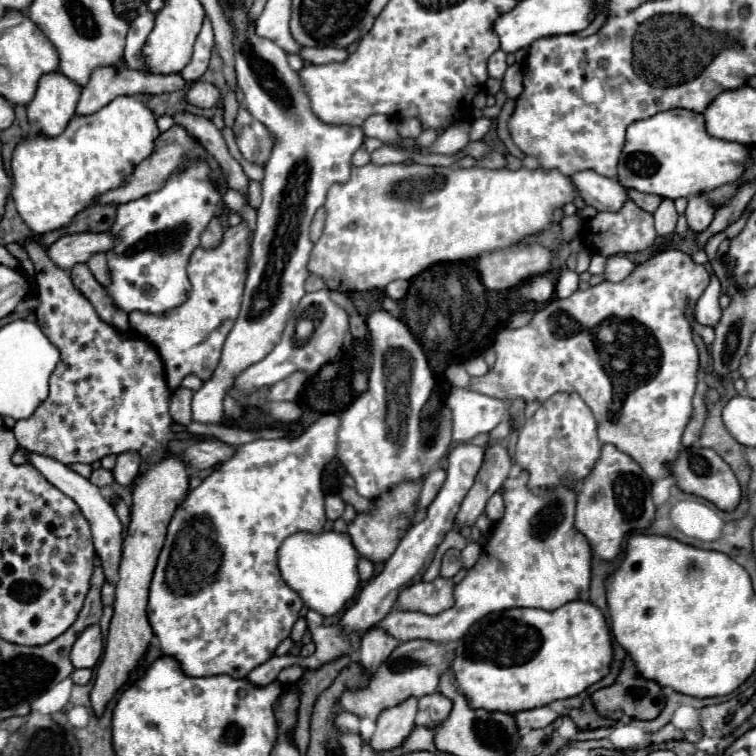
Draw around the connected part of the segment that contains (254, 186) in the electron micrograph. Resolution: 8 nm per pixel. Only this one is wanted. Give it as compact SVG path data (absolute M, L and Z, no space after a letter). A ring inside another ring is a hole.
M249 182L247 200L249 200L249 206L253 206L255 210L261 206L261 184L259 182Z

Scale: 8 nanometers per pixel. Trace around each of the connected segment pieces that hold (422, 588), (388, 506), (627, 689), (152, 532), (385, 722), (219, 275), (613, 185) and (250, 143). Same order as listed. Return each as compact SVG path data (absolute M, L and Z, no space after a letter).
M443 576L433 582L415 582L397 598L399 610L419 610L425 614L439 614L453 606L455 584Z
M403 482L401 486L375 498L371 514L357 514L357 518L349 524L347 532L353 540L353 546L357 548L357 552L361 556L369 558L371 562L385 562L391 558L399 540L403 538L403 534L409 528L409 520L415 512L415 502L419 498L419 490L421 490L421 482Z
M625 658L621 674L615 680L615 684L609 688L601 688L601 690L593 692L593 702L595 702L597 712L605 718L611 718L611 720L619 720L623 714L627 714L629 718L635 718L635 720L653 720L661 714L661 710L665 706L665 694L657 682L645 680L637 672L631 658Z
M167 456L165 460L153 464L143 476L137 480L133 490L133 506L131 506L131 524L127 530L127 538L123 542L123 560L119 566L119 582L115 586L115 604L113 604L113 620L107 634L105 654L97 668L95 686L91 690L91 708L95 716L101 716L115 696L115 692L129 680L129 676L141 666L141 660L149 648L153 638L153 630L147 622L147 598L149 598L149 584L153 578L153 570L157 564L157 556L165 542L167 524L181 504L189 490L189 476L185 464L175 458Z
M409 698L399 706L387 708L377 718L375 734L371 736L371 748L375 752L395 750L401 748L405 738L415 728L415 714L417 714L417 698Z
M241 222L239 226L231 226L223 232L217 248L195 248L187 264L191 290L181 306L165 314L147 314L139 310L129 314L131 328L147 338L163 358L167 384L171 390L179 388L181 380L189 374L207 380L217 368L219 338L227 338L231 332L231 322L235 322L235 312L241 308L243 284L247 278L247 258L251 250L249 236L249 226Z
M591 170L577 172L571 176L571 180L573 180L579 196L583 198L583 202L597 210L617 212L629 200L627 188L621 186L621 182L617 182L613 178L605 178L597 172L591 172Z
M241 106L233 124L233 132L235 132L235 140L243 158L263 166L273 148L273 140L267 128Z

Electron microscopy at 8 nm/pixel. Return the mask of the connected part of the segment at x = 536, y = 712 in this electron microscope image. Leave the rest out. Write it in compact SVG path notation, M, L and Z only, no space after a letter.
M541 706L541 708L517 712L515 714L515 722L517 722L519 728L545 728L545 726L553 724L559 716L561 714L557 714L549 706Z

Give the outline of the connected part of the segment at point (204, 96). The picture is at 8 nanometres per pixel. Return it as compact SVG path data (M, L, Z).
M197 80L191 84L191 88L187 90L185 100L197 108L215 108L219 102L219 88L211 82L203 82Z

